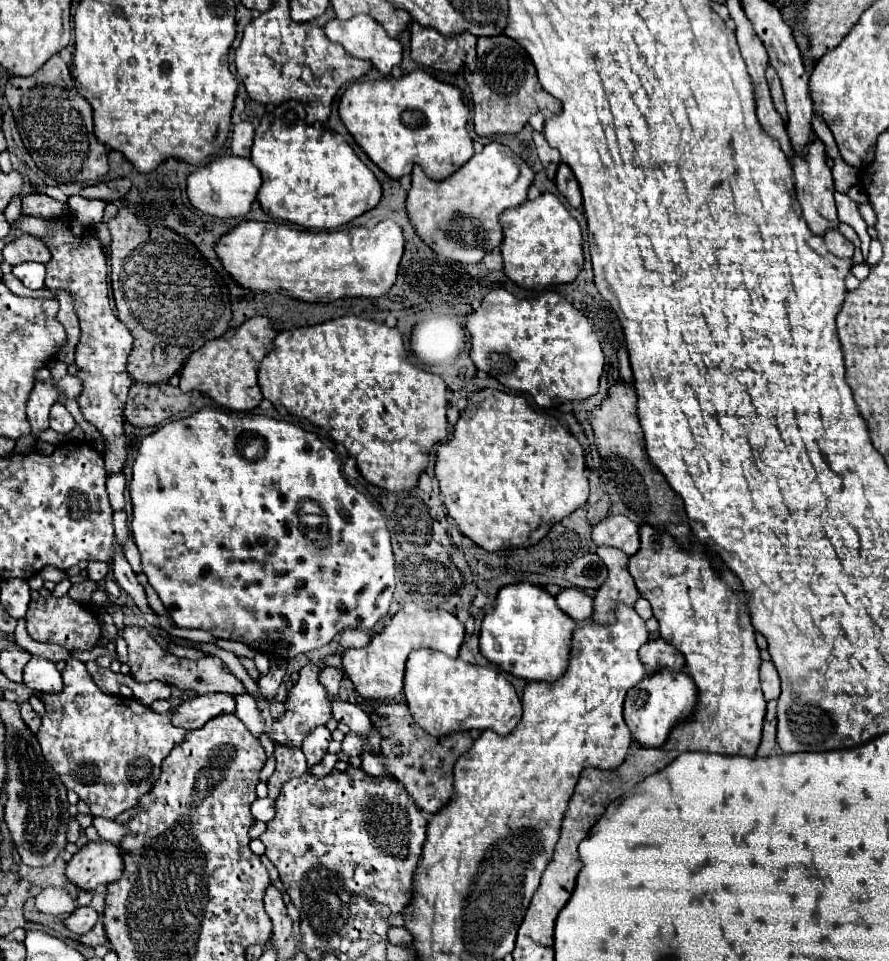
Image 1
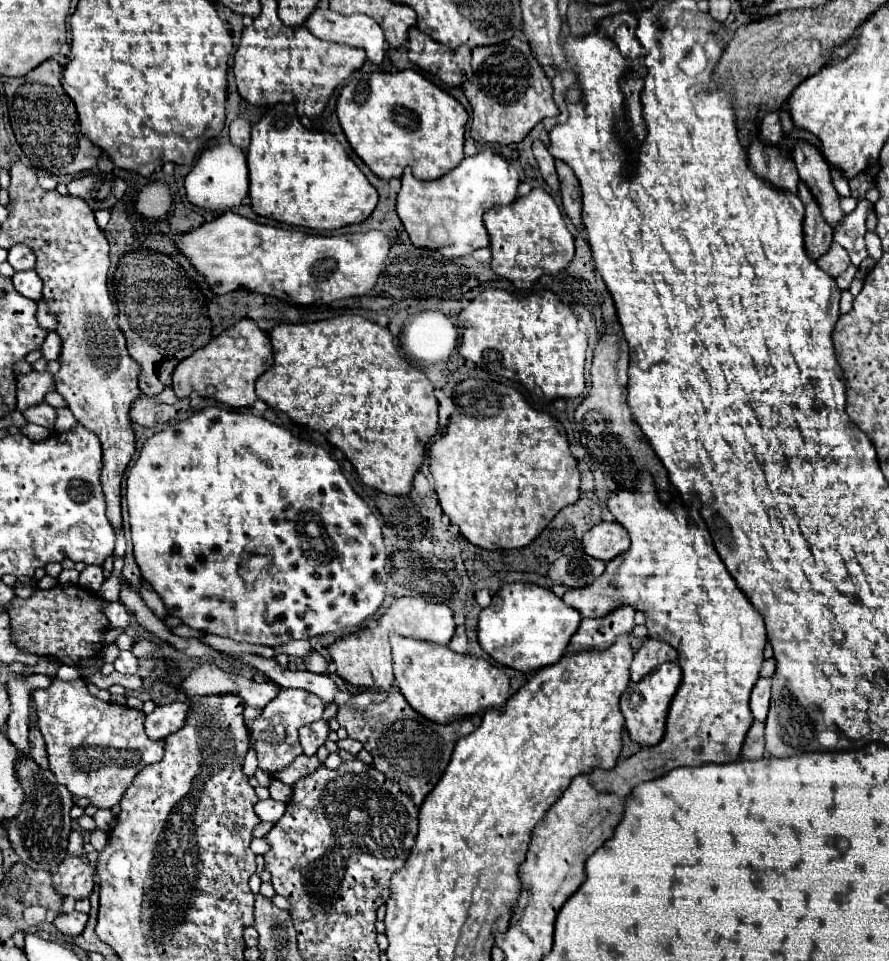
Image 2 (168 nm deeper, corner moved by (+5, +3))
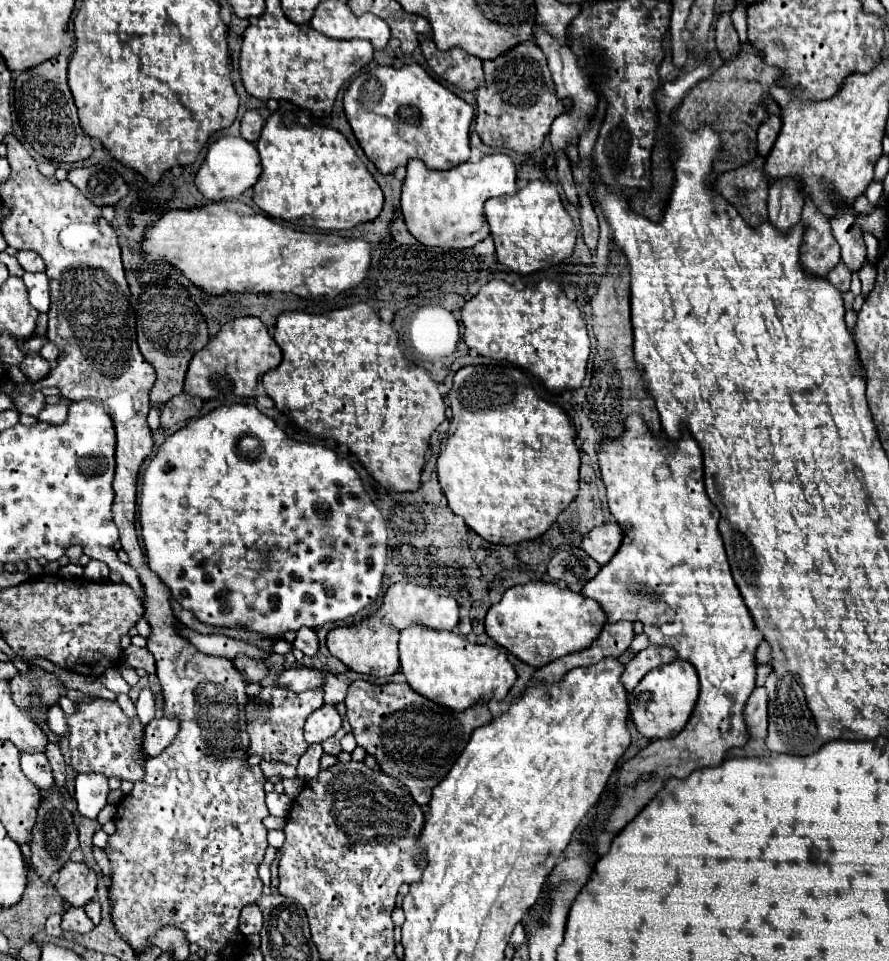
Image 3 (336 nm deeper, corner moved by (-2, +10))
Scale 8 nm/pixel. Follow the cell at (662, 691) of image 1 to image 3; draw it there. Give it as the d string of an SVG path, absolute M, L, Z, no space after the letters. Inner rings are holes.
M672 661L660 669L652 669L652 673L648 673L648 677L644 677L644 681L640 681L640 685L628 695L632 723L648 739L668 739L680 733L688 723L698 701L698 691L698 675L688 661Z

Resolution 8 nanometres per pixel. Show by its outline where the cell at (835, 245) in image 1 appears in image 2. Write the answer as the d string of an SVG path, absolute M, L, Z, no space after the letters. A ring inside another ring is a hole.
M833 242L831 248L817 260L817 264L821 264L821 268L825 268L829 274L837 278L849 266L849 254L841 244Z

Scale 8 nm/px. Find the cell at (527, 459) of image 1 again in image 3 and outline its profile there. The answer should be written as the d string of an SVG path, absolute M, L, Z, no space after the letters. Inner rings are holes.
M494 363L494 365L468 365L462 367L456 375L454 375L454 385L448 393L450 399L450 409L452 409L452 419L450 419L450 429L446 439L442 441L440 447L440 459L438 459L438 479L442 485L442 491L448 499L448 507L460 515L466 525L470 529L474 529L482 539L486 539L488 543L498 543L498 545L514 545L528 539L536 539L540 535L544 535L548 531L548 527L556 521L556 517L570 505L570 501L578 495L578 469L580 469L580 451L574 443L574 425L570 423L568 415L553 403L540 399L534 389L528 383L528 377L522 369L514 367L514 365L506 365L506 363Z

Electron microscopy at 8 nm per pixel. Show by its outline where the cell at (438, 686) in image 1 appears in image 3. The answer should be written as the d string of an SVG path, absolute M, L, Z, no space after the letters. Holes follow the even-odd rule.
M412 625L400 633L400 671L416 693L456 711L480 701L504 699L516 681L516 671L504 649L470 643L452 631L436 631L424 625Z

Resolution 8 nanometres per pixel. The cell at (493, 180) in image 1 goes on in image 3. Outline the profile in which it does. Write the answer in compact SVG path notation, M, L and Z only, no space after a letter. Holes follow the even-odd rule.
M496 153L486 155L478 163L462 163L448 171L428 169L420 159L412 159L406 165L408 173L402 185L402 213L408 231L426 247L442 247L442 249L468 249L474 247L478 241L490 235L490 227L482 213L482 205L490 197L502 197L516 193L516 167L508 155Z

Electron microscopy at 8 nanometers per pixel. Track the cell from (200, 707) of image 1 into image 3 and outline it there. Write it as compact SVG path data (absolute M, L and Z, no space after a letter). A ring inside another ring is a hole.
M152 719L152 723L144 729L144 747L142 753L146 759L158 757L164 747L168 747L168 743L174 739L174 735L178 733L178 721L176 719Z

